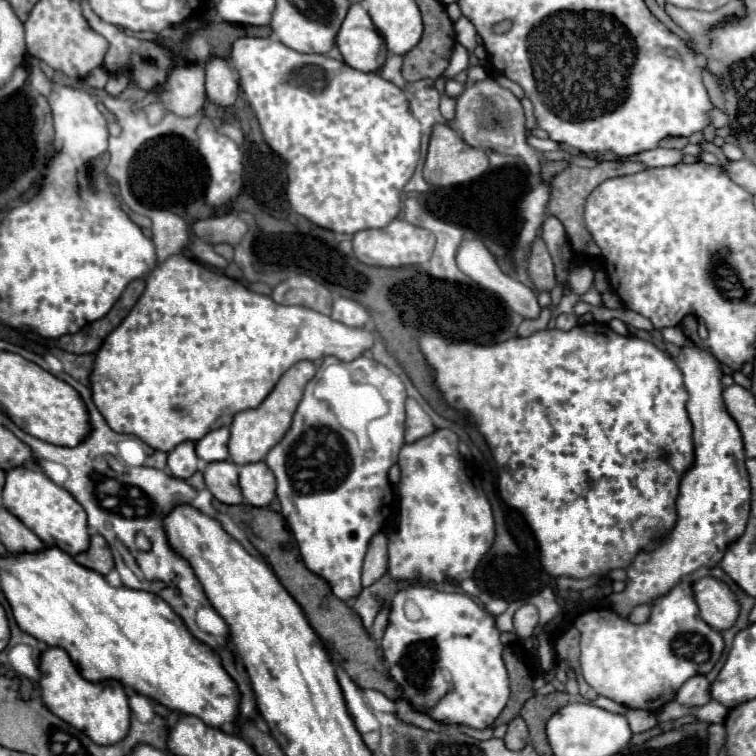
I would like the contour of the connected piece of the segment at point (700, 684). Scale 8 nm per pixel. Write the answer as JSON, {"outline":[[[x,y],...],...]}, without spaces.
{"outline":[[[696,675],[696,677],[688,679],[680,687],[680,691],[676,695],[676,701],[680,705],[684,705],[684,707],[702,707],[710,699],[712,699],[712,695],[710,695],[710,683],[708,683],[708,679],[704,675]]]}

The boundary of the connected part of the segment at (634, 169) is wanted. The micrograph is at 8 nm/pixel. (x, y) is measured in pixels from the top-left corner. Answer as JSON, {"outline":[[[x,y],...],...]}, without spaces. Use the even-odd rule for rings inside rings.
{"outline":[[[602,161],[598,167],[594,169],[580,169],[578,165],[570,165],[566,171],[562,171],[560,175],[554,177],[552,181],[552,197],[550,197],[550,213],[556,215],[568,235],[570,247],[576,251],[576,255],[598,255],[598,247],[594,245],[588,229],[584,227],[584,203],[586,197],[590,195],[590,191],[594,187],[598,187],[602,181],[610,179],[610,177],[620,177],[620,175],[630,175],[630,173],[638,173],[646,169],[646,165],[642,163],[632,163],[632,161]]]}

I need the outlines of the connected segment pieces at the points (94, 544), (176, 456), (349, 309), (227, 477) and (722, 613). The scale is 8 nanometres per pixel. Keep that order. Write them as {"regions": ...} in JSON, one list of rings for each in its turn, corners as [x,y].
{"regions":[[[[92,535],[90,537],[90,547],[84,553],[78,553],[74,557],[74,561],[92,569],[92,571],[96,571],[96,573],[100,573],[100,575],[106,575],[114,567],[110,547],[108,547],[108,543],[104,541],[102,535]]],[[[180,443],[168,453],[168,469],[178,479],[188,479],[198,471],[198,455],[194,443]]],[[[338,297],[334,301],[330,317],[348,327],[364,327],[370,321],[370,313],[358,301],[346,297]]],[[[228,461],[210,463],[204,471],[206,489],[222,503],[236,505],[242,503],[242,493],[238,487],[238,467]]],[[[706,575],[706,577],[698,577],[692,583],[692,591],[700,609],[700,617],[710,627],[722,631],[734,625],[740,607],[726,583]]]]}

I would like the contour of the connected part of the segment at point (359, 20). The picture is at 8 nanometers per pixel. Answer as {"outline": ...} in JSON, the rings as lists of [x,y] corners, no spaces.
{"outline":[[[350,3],[348,15],[336,35],[346,65],[358,71],[378,71],[384,41],[376,31],[368,11],[360,3]]]}

